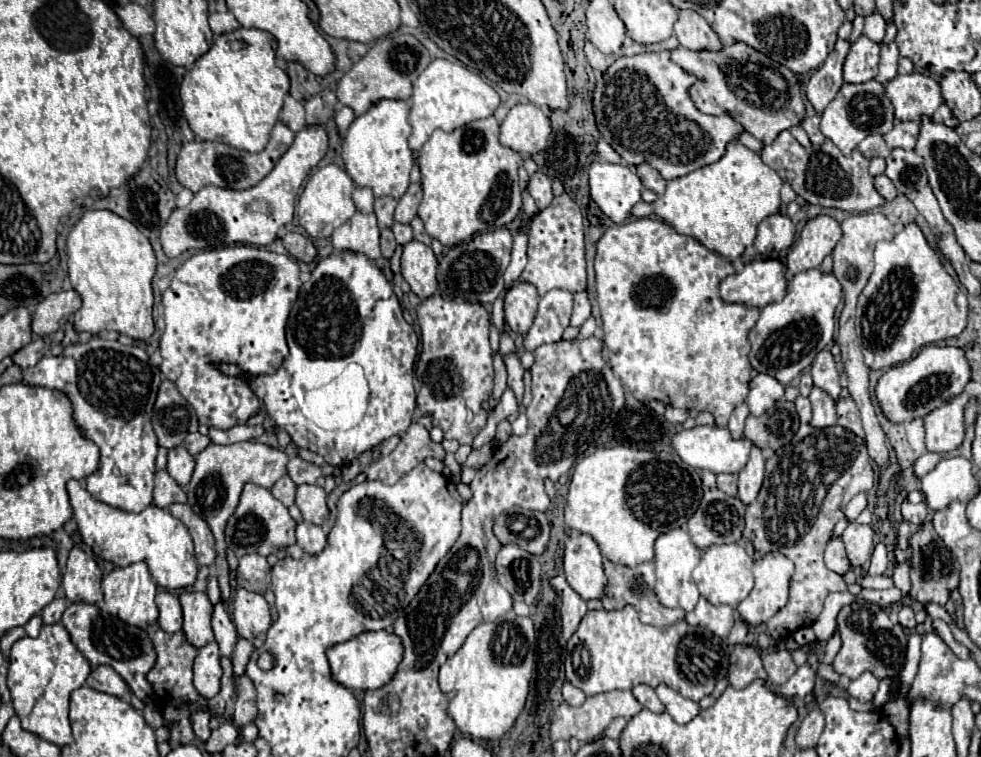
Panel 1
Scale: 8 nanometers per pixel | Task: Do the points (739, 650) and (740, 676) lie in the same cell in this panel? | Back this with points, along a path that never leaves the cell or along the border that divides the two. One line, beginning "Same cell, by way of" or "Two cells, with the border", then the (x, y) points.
Same cell, by way of (743, 663)

